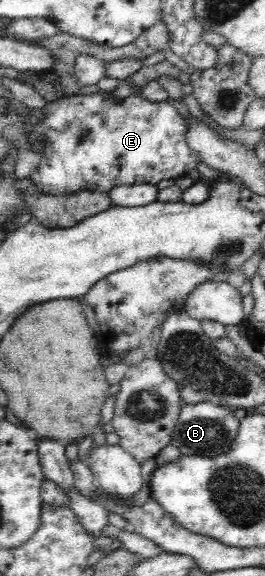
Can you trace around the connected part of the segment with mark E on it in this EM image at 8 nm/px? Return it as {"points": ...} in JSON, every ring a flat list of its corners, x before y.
{"points":[[102,91,59,98,37,112,37,119,31,124,31,133,35,135,35,140,40,139,40,135,49,139,47,150,41,152,43,158,39,168,30,175,33,182,39,185,40,194,72,194,76,190,85,190,87,185,97,185,96,192,104,193,117,185,156,185,162,179,193,174,196,164,201,161,199,155,186,145,182,116,166,101,149,102,137,91,121,101,115,101]]}

